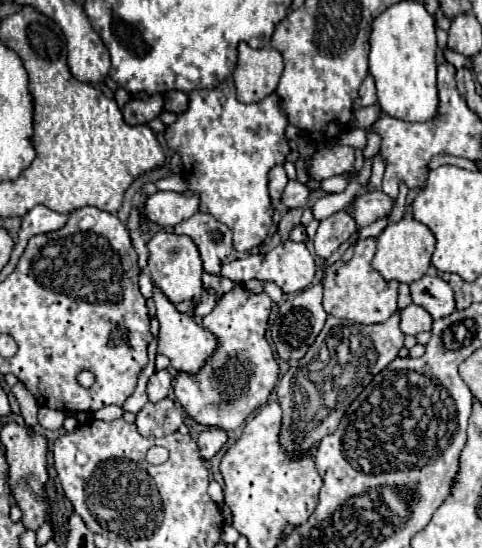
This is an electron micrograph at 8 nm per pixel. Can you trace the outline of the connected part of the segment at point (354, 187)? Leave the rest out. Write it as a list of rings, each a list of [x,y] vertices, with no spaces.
[[[366,159],[362,171],[358,173],[356,179],[350,181],[350,185],[346,187],[344,193],[340,193],[340,195],[324,195],[322,199],[316,201],[316,205],[312,207],[314,217],[316,217],[318,221],[324,221],[324,219],[328,219],[328,217],[334,215],[334,213],[344,211],[346,205],[356,197],[356,193],[360,193],[360,189],[364,187],[364,183],[370,179],[370,173],[372,173],[372,159]]]

